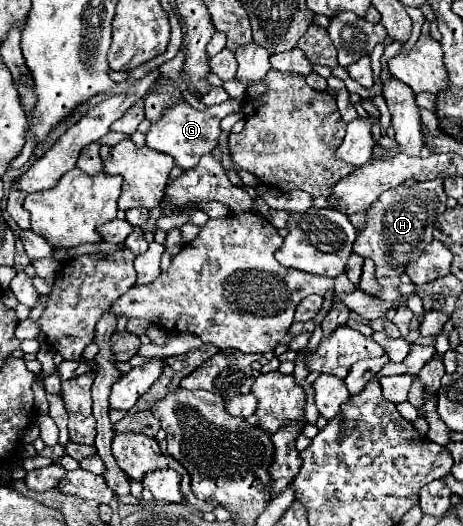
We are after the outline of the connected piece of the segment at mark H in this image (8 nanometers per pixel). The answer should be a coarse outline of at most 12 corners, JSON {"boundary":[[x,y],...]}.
{"boundary":[[442,180],[400,184],[366,212],[354,252],[404,274],[446,210]]}

